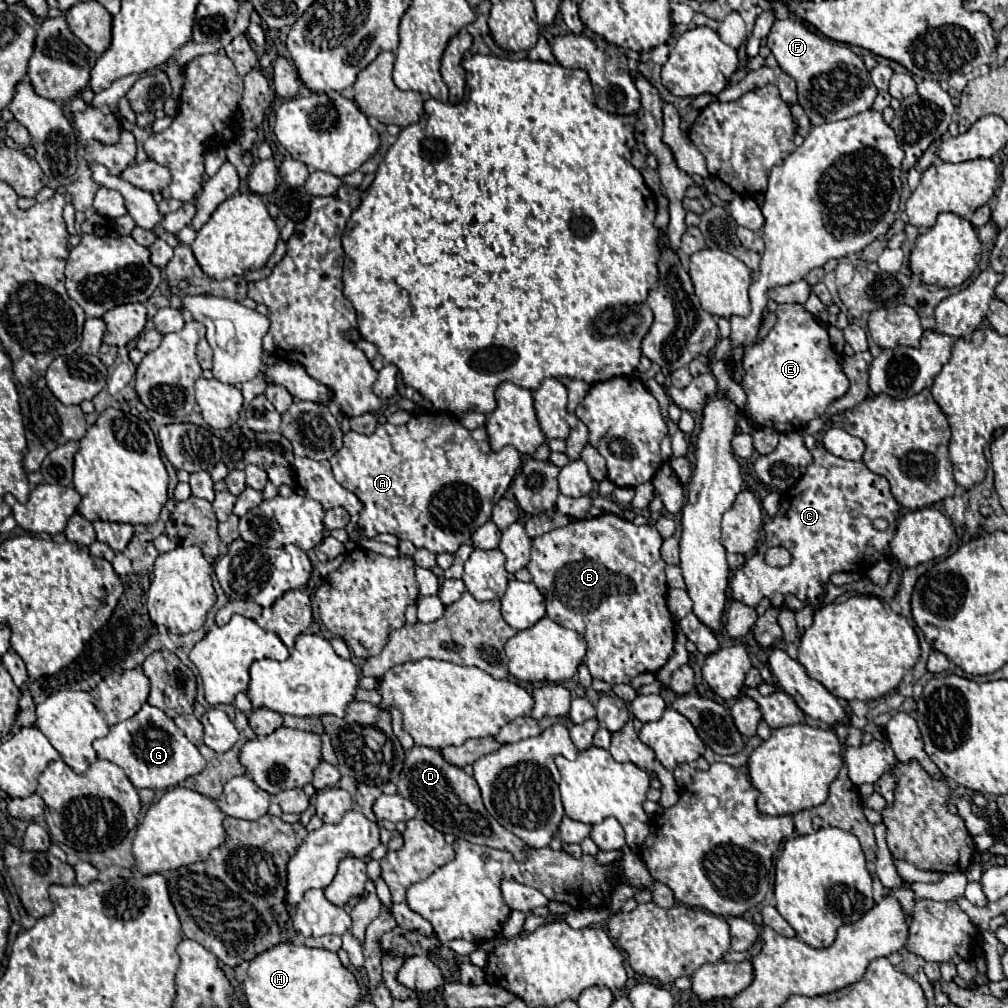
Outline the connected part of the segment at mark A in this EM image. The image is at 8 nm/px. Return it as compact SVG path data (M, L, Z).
M417 413L405 425L377 425L373 435L359 435L355 431L345 433L343 447L331 457L331 467L335 479L363 503L359 529L365 537L373 539L379 533L391 533L411 541L415 547L425 547L439 555L455 553L459 545L471 543L471 535L491 519L497 487L513 481L521 467L521 457L515 447L503 447L493 453L485 427L469 431L449 413Z

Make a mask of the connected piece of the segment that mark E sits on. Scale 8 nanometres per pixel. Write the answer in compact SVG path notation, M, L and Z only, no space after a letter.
M799 303L793 305L779 305L777 311L777 323L769 331L769 335L761 341L761 345L749 345L743 353L743 371L745 375L741 377L741 387L747 393L747 403L741 409L743 415L747 415L755 427L771 427L779 433L787 427L799 427L803 423L809 423L811 419L819 417L825 413L825 409L843 397L847 381L845 373L841 371L839 357L829 341L827 329L821 327L815 317Z

